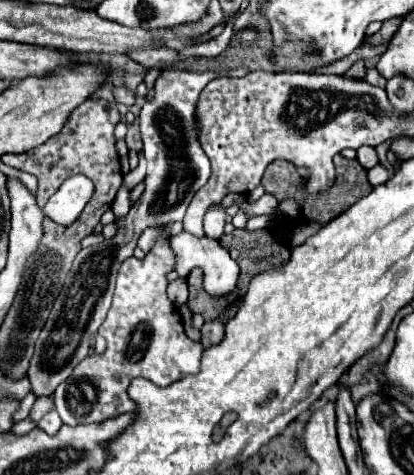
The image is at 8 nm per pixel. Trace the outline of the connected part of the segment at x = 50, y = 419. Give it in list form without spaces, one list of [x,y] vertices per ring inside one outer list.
[[[52,410],[47,413],[38,423],[37,427],[44,430],[50,435],[57,433],[59,428],[63,425],[61,418],[57,415],[56,410]]]

